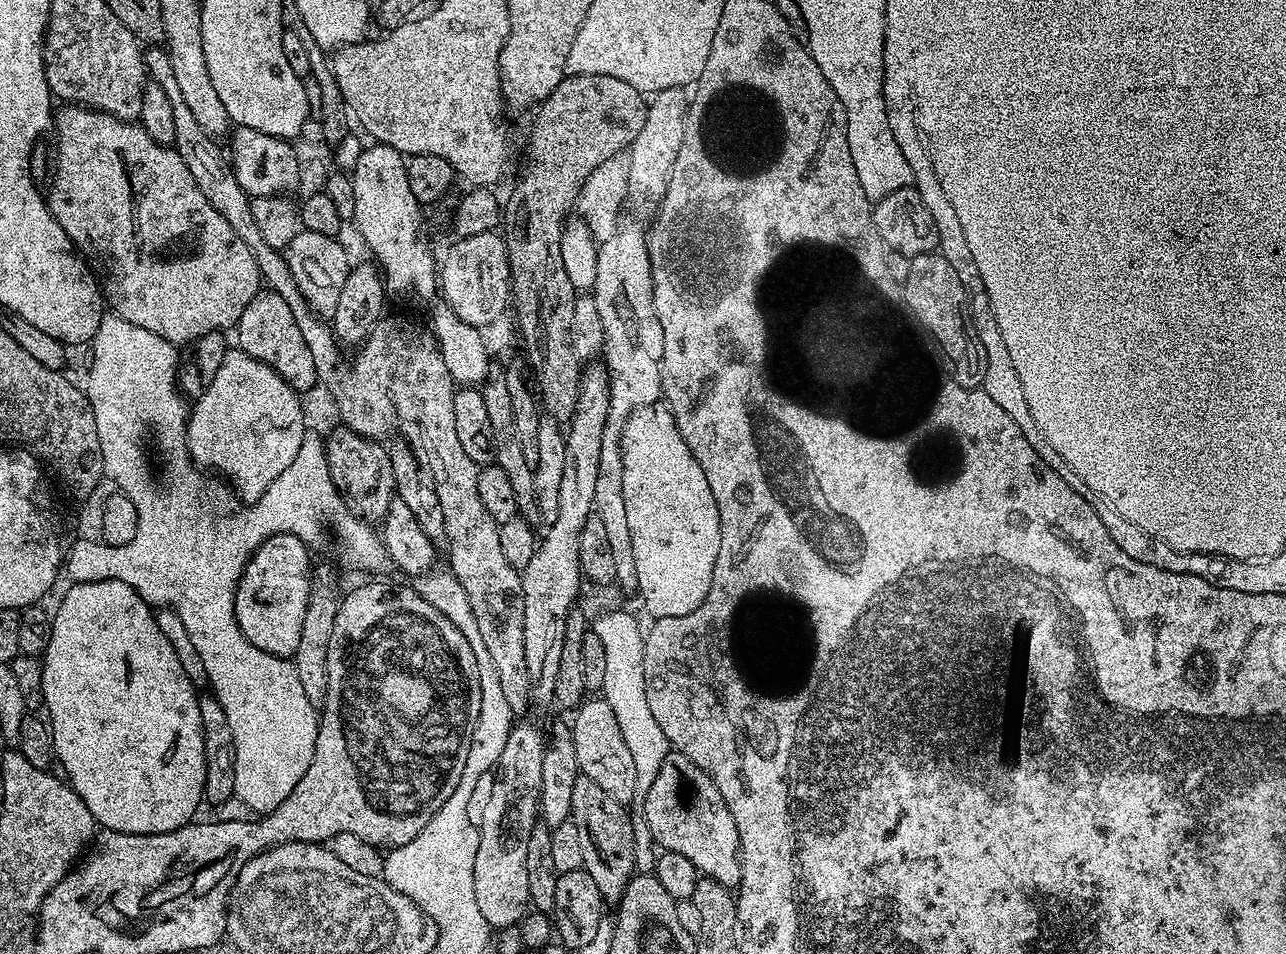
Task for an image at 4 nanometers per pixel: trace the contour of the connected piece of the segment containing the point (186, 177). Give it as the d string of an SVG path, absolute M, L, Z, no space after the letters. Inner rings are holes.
M64 106L64 108L55 113L54 116L54 133L56 132L56 173L52 176L52 185L46 188L46 199L50 214L66 230L70 242L76 247L77 252L88 262L88 267L92 270L92 275L96 277L103 293L107 307L117 316L121 316L126 322L134 326L142 326L142 330L150 330L158 334L166 342L177 346L187 346L192 341L202 338L202 334L211 332L224 332L225 330L235 329L237 322L242 318L242 310L250 306L250 298L254 298L257 292L261 291L262 281L258 262L234 234L230 222L206 202L206 194L198 190L198 182L186 170L186 162L179 151L167 148L164 144L159 144L157 137L147 129L140 126L139 123L130 120L120 120L116 116L111 116L105 112L97 112L95 108L85 108L83 106Z

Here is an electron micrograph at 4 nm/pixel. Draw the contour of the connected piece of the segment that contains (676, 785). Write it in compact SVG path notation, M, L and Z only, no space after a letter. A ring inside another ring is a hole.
M669 752L655 771L642 804L644 820L651 836L663 851L688 858L698 870L726 868L739 853L737 827L733 815L708 774L677 752Z

